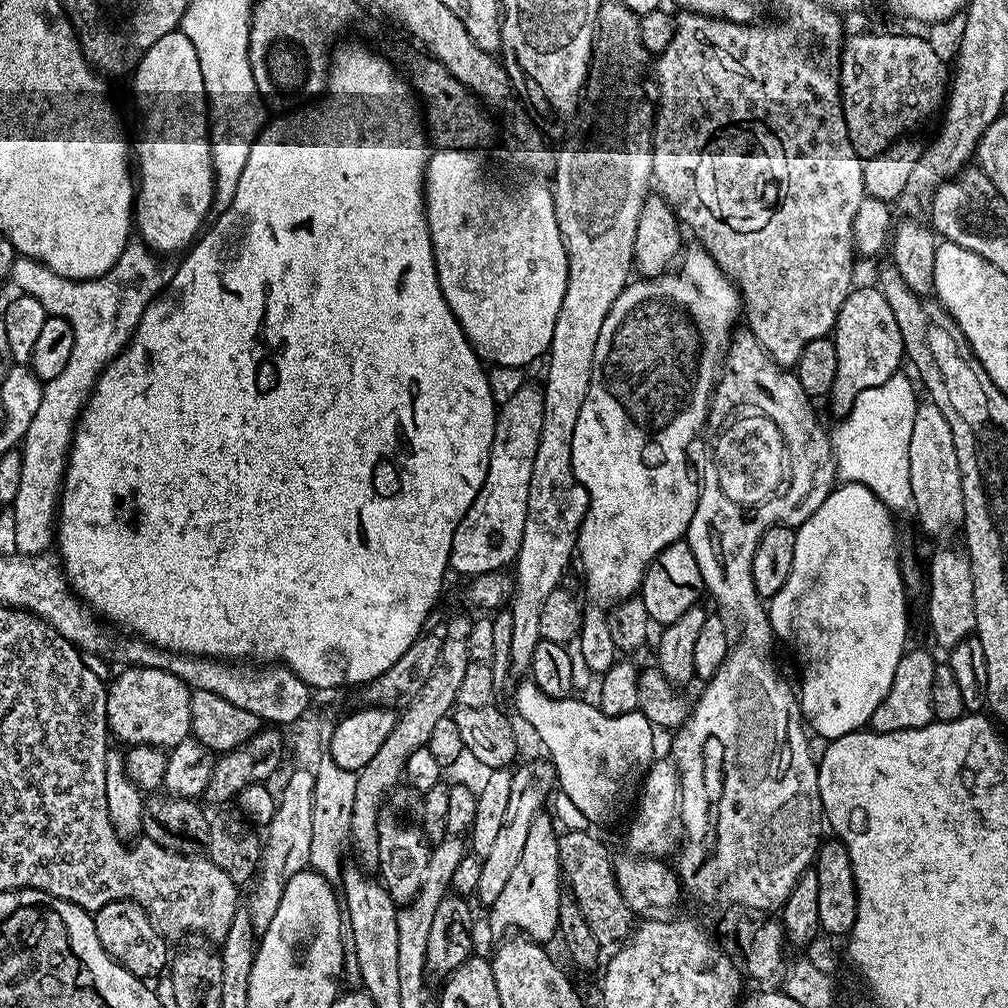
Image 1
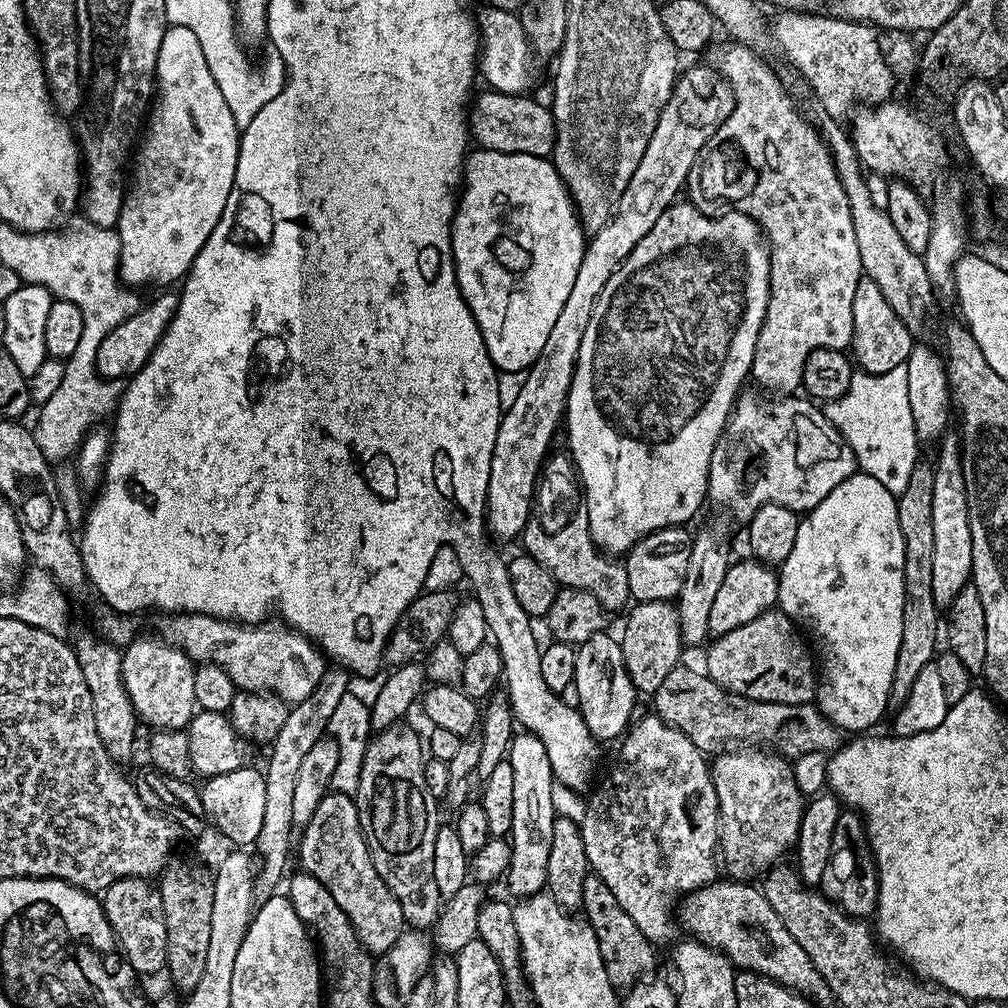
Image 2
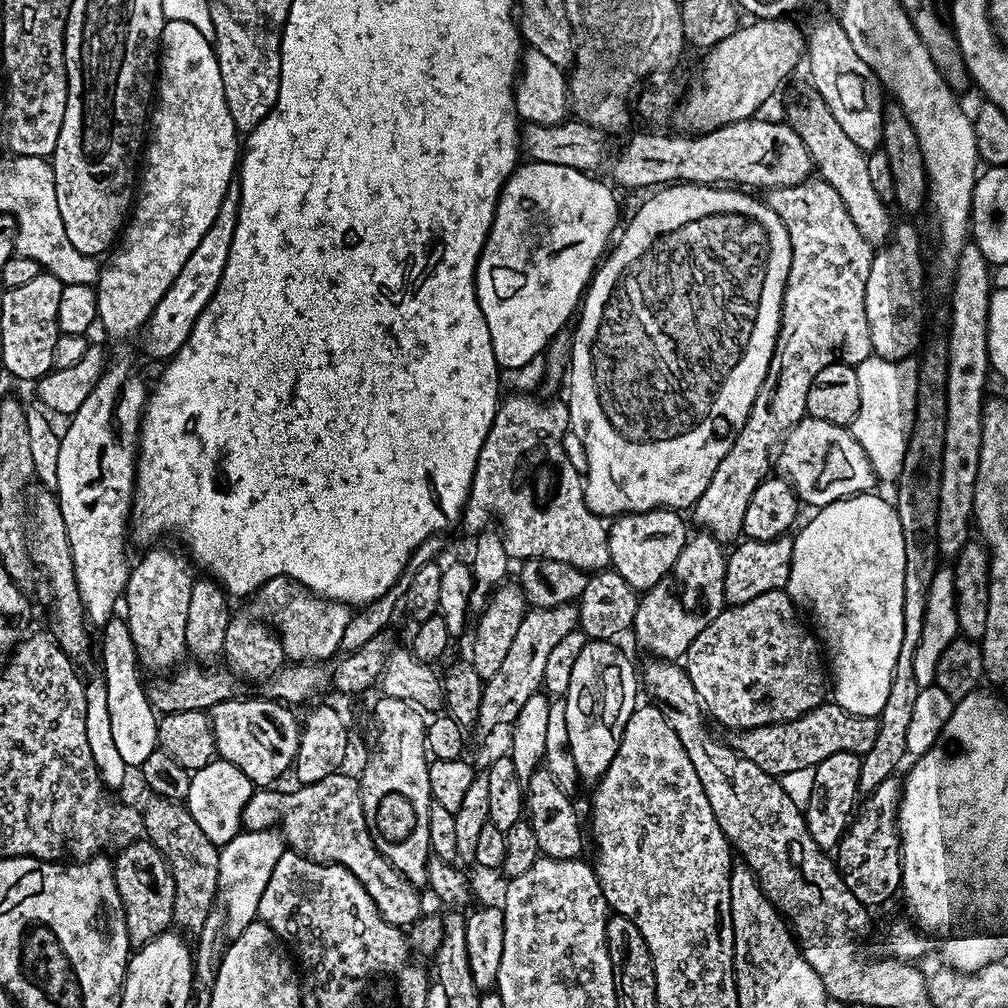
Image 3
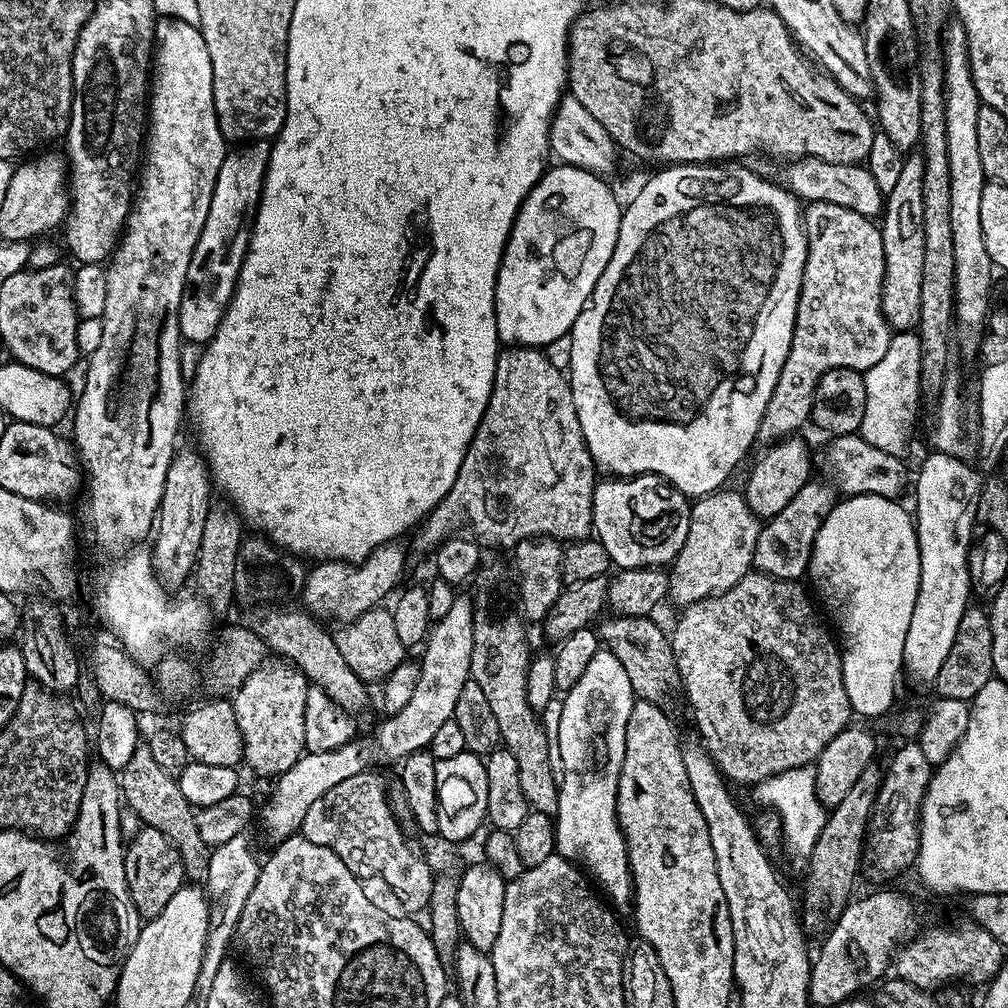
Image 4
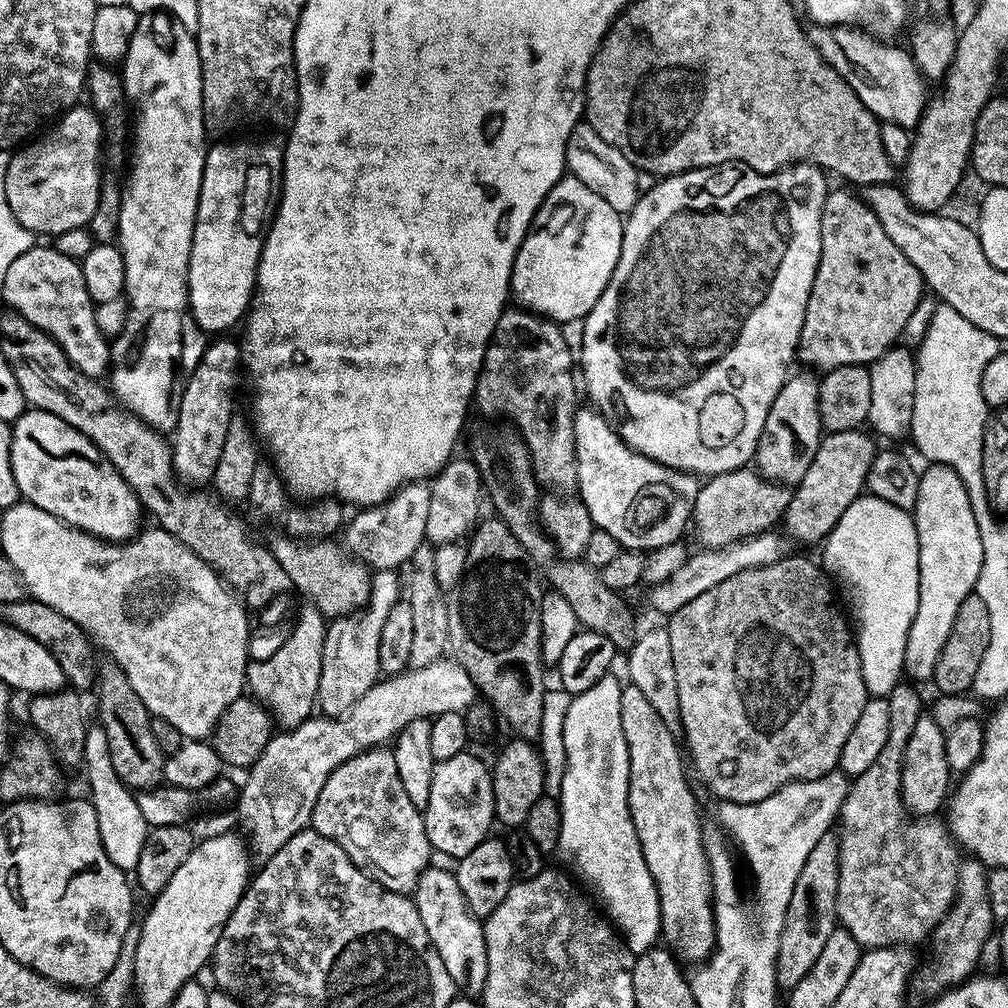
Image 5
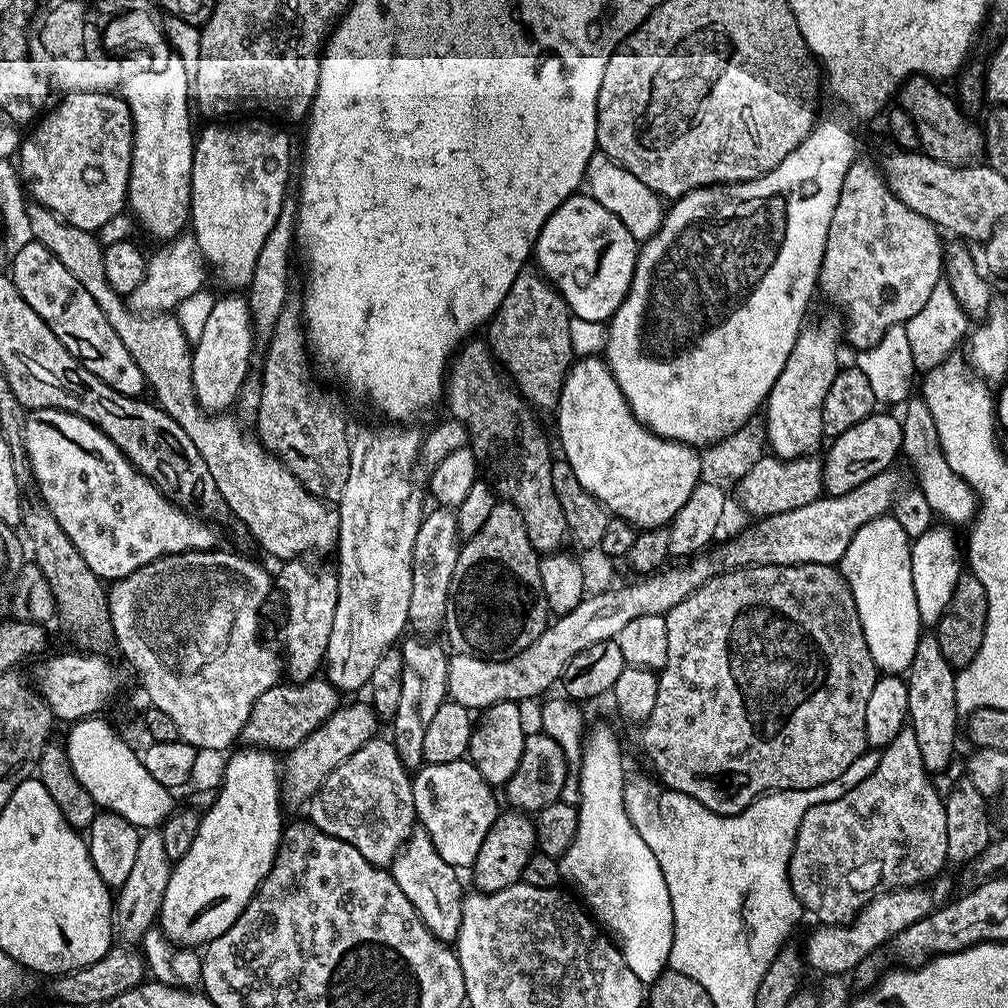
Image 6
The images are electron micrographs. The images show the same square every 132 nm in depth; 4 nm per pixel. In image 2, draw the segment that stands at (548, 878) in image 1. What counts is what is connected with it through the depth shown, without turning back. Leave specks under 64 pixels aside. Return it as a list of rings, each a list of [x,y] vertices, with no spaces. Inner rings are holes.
[[[513,735],[506,759],[510,762],[510,770],[514,770],[514,818],[510,833],[512,858],[506,881],[516,898],[527,898],[543,893],[548,882],[546,862],[550,859],[550,844],[554,842],[554,822],[558,815],[552,801],[554,777],[546,746],[542,746],[534,735]]]

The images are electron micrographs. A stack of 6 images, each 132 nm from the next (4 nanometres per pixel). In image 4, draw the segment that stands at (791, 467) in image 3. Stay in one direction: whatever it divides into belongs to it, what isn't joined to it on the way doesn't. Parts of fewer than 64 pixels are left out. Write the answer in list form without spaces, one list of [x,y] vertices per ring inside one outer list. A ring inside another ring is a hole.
[[[858,434],[833,436],[827,442],[828,449],[824,452],[824,464],[829,472],[827,475],[845,497],[881,496],[887,500],[899,501],[900,495],[909,491],[910,474],[908,478],[908,468],[901,457],[886,454],[886,450],[878,450],[878,446],[870,446],[870,442]]]

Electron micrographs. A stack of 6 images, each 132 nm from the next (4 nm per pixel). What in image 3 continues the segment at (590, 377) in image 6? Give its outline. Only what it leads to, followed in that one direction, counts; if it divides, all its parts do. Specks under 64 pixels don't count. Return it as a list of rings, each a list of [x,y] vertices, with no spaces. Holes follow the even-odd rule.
[[[655,508],[649,512],[629,512],[611,521],[608,529],[611,567],[622,578],[626,578],[632,588],[652,588],[668,573],[670,566],[678,562],[678,554],[682,554],[690,535],[690,529],[680,516],[683,515],[671,508]]]

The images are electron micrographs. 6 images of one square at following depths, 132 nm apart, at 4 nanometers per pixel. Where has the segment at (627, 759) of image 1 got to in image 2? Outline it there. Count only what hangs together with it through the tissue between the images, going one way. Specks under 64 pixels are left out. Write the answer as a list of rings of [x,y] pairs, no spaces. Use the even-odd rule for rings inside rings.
[[[484,548],[476,556],[474,596],[482,607],[490,610],[490,628],[504,667],[502,684],[508,693],[515,723],[539,738],[542,746],[546,746],[557,785],[565,784],[568,788],[586,787],[596,772],[596,759],[600,756],[601,745],[586,726],[579,711],[564,705],[559,695],[546,686],[540,665],[542,644],[532,634],[533,617],[528,616],[526,610],[522,610],[522,602],[514,598],[514,586],[510,586],[505,557],[500,557],[492,548]]]

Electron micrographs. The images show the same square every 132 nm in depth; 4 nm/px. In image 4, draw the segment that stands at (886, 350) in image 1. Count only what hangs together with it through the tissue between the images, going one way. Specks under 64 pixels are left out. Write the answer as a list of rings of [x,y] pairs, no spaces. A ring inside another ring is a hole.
[[[920,154],[905,155],[894,190],[886,194],[880,237],[884,247],[884,286],[882,312],[888,327],[896,332],[913,331],[920,323],[922,310],[922,250],[926,234],[922,230],[922,182],[924,157]]]

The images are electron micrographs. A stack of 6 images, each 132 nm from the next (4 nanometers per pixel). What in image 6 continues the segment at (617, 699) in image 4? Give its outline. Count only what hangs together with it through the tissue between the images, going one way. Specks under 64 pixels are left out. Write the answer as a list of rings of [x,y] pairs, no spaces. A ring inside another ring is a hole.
[[[604,724],[587,729],[579,770],[580,803],[576,809],[578,830],[574,834],[574,842],[570,842],[570,850],[558,857],[560,874],[576,887],[575,895],[583,901],[601,929],[610,934],[622,958],[626,958],[626,966],[630,966],[630,970],[634,970],[634,974],[638,974],[646,986],[651,986],[668,968],[670,946],[674,942],[674,910],[662,868],[654,858],[653,851],[646,846],[642,834],[634,830],[634,822],[630,822],[630,814],[626,810],[624,752],[620,749],[620,740],[614,729]]]

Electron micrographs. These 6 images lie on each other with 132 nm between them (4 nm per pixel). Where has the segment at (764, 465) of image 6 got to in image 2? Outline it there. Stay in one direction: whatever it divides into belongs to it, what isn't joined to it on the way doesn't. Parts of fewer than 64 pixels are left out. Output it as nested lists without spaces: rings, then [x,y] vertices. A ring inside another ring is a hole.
[[[666,600],[637,603],[635,607],[627,613],[629,616],[624,624],[624,636],[619,637],[620,649],[624,655],[624,665],[630,674],[633,689],[637,693],[655,694],[658,686],[662,686],[666,674],[670,674],[670,670],[674,670],[681,663],[682,641],[678,614],[675,607]]]

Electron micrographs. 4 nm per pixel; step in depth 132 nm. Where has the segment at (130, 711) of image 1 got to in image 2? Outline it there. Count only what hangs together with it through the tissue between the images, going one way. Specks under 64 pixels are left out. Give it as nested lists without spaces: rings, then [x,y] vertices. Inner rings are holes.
[[[137,638],[123,649],[120,665],[126,694],[137,717],[143,723],[145,720],[149,729],[187,729],[197,706],[194,698],[194,664],[184,652],[159,638]]]

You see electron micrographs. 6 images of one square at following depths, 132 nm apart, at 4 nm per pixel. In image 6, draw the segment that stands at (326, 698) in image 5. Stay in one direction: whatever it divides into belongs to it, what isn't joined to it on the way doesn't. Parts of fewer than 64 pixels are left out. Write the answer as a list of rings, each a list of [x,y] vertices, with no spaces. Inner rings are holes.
[[[392,422],[383,426],[385,428],[364,428],[357,436],[355,433],[351,437],[350,475],[342,498],[336,502],[340,516],[336,545],[338,600],[325,656],[324,672],[337,691],[346,694],[371,683],[378,659],[385,650],[399,641],[398,636],[409,625],[414,539],[418,534],[418,526],[426,515],[426,490],[416,478],[416,464],[418,465],[420,460],[422,443],[421,433],[416,433],[412,426],[397,426]]]

